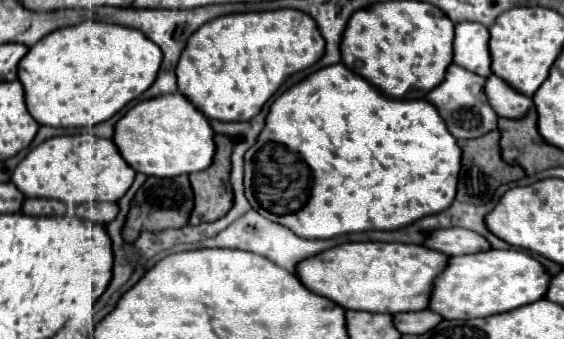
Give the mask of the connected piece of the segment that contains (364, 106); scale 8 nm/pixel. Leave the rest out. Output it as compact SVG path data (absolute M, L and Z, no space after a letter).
M337 63L311 73L307 79L293 85L273 101L265 121L265 129L261 131L257 143L245 153L245 197L259 215L291 229L295 235L303 239L331 239L343 233L359 233L359 231L373 231L373 229L393 231L393 229L407 227L425 215L433 215L447 209L455 199L459 169L461 169L461 149L457 145L457 139L447 131L441 115L435 111L435 107L429 101L425 99L403 101L403 99L385 97L363 77L349 71L343 63Z

